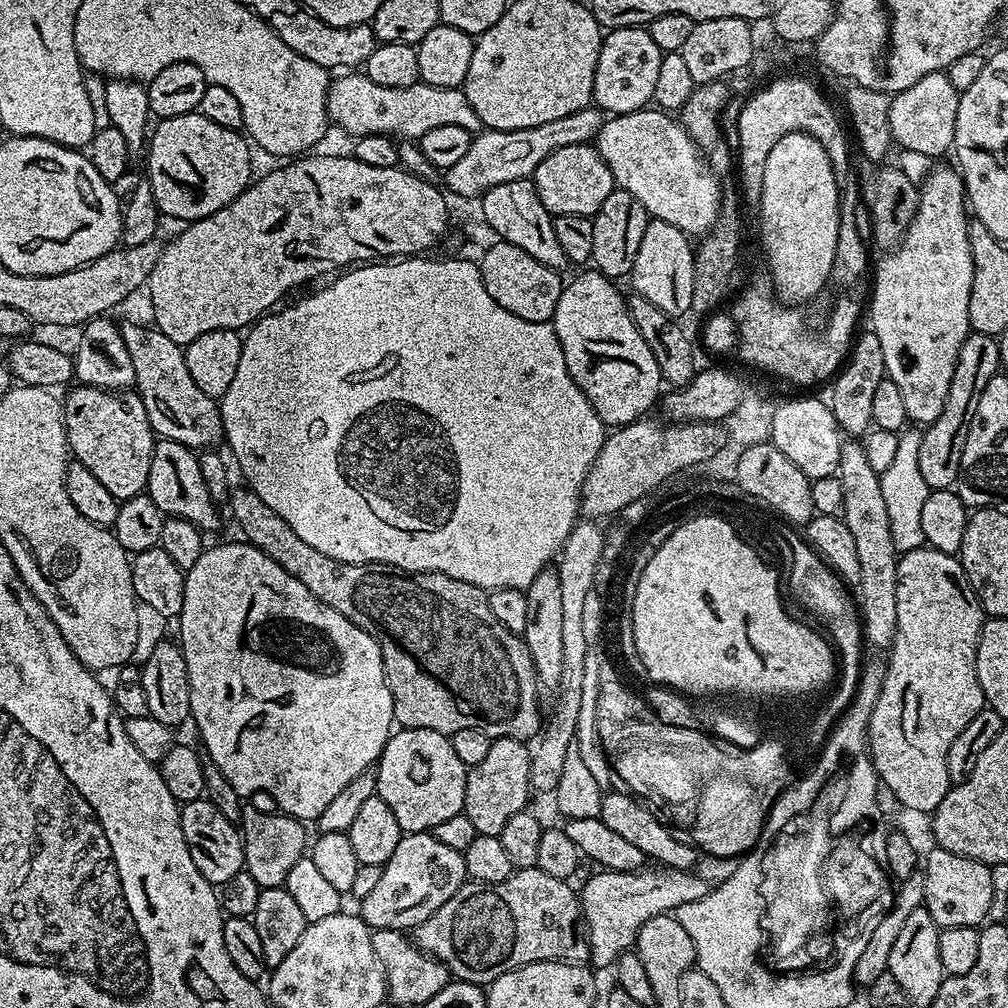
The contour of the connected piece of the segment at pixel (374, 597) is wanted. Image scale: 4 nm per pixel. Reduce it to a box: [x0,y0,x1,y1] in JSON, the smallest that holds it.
[226,487,542,742]

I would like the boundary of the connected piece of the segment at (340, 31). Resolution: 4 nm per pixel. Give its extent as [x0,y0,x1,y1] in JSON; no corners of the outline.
[268,8,378,70]

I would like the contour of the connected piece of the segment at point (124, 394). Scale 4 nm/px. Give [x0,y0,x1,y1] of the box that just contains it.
[62,386,157,502]

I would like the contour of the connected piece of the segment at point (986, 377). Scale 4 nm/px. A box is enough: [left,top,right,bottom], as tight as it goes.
[918,332,1000,489]

